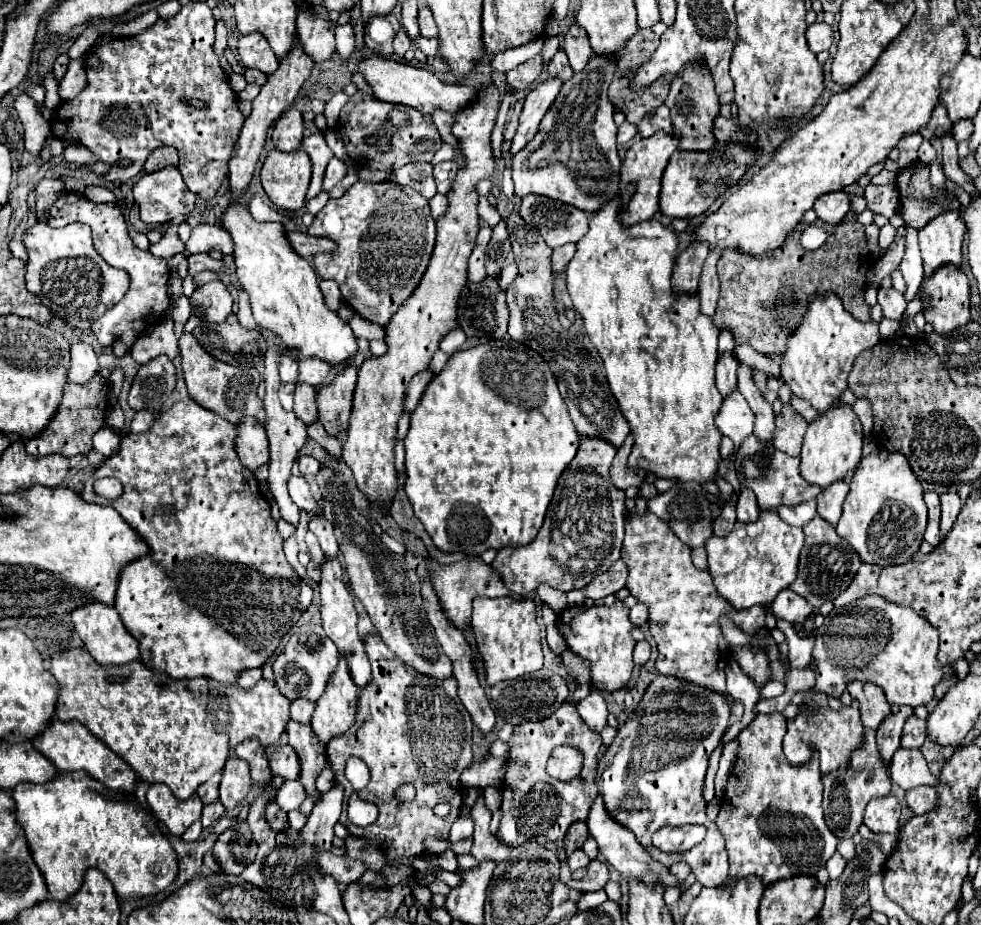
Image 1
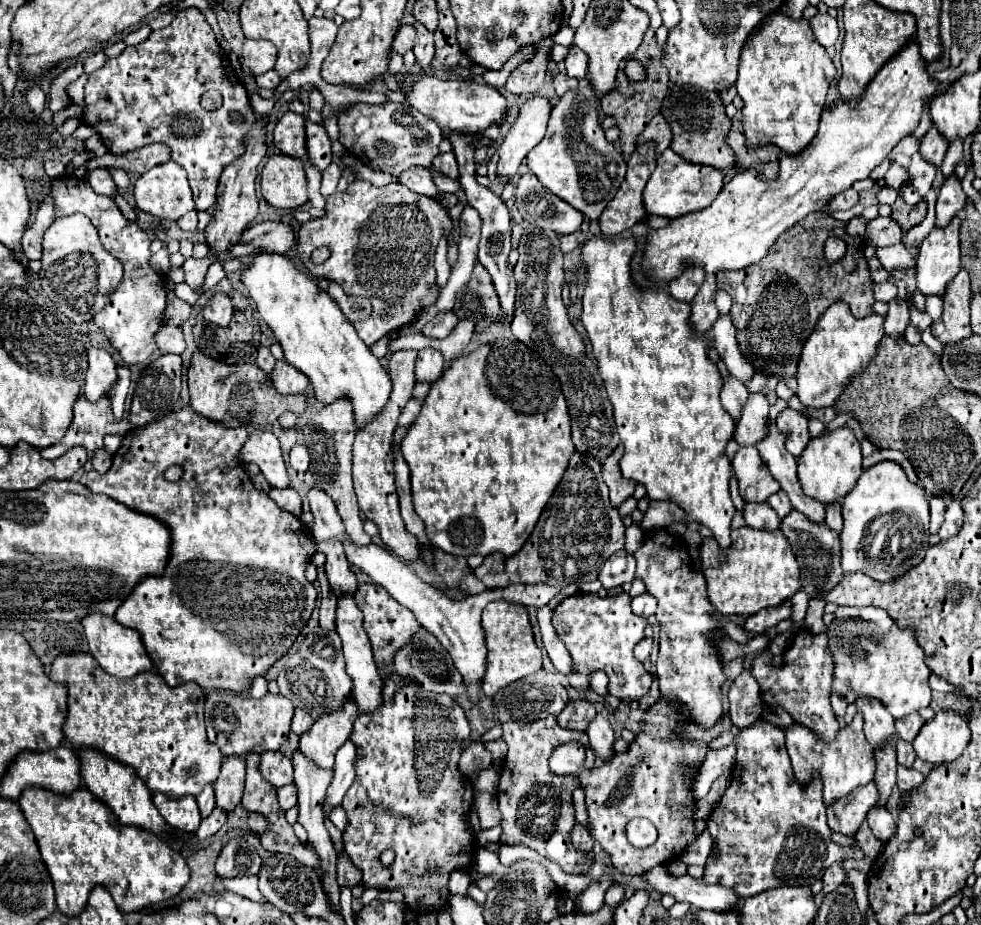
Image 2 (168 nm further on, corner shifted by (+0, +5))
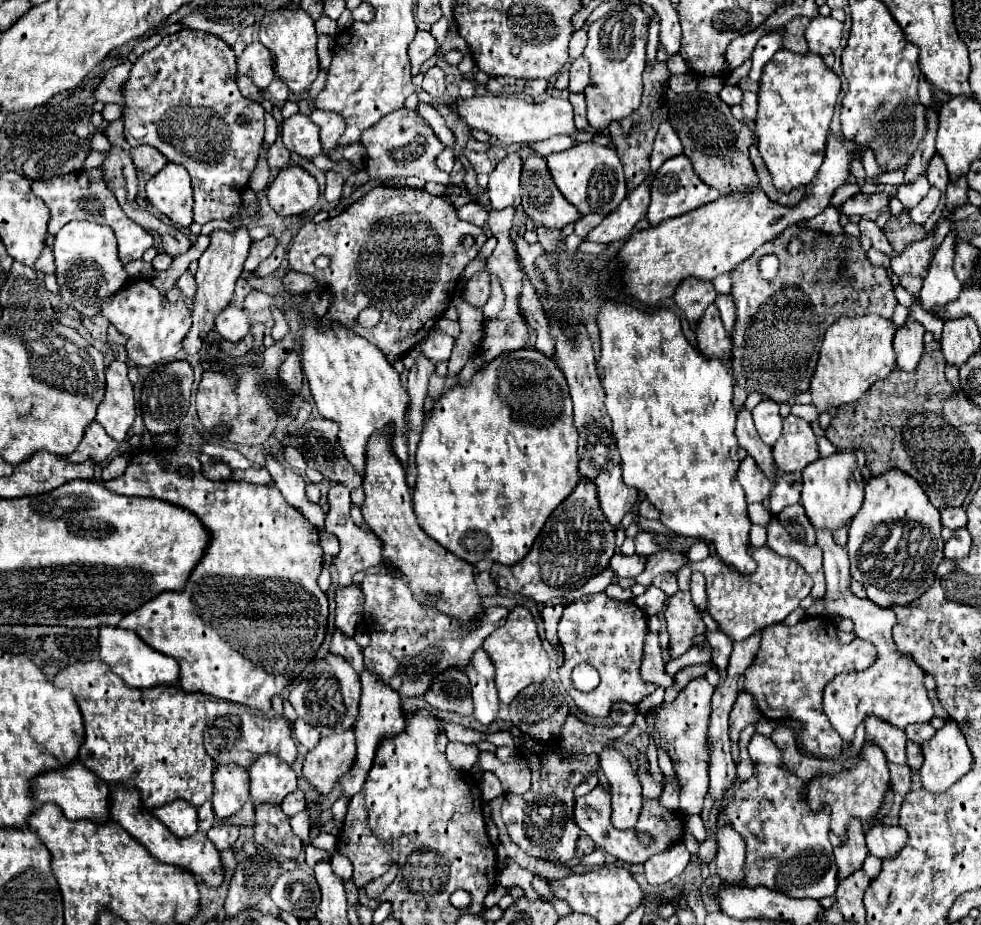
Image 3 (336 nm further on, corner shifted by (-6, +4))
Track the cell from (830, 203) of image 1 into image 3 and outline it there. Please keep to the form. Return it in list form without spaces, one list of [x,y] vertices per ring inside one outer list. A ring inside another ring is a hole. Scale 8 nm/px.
[[[872,193],[872,195],[852,195],[848,201],[842,203],[842,213],[844,215],[866,215],[866,213],[878,213],[884,207],[888,207],[892,195],[884,195],[884,193]]]

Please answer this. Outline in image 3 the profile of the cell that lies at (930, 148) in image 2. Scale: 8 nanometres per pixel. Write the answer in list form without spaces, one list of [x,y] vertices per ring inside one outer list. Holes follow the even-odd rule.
[[[936,153],[932,157],[932,161],[928,163],[926,177],[928,177],[930,185],[936,185],[940,191],[946,191],[946,185],[950,181],[950,177],[948,177],[948,169],[944,167],[944,159],[940,159],[940,153]]]

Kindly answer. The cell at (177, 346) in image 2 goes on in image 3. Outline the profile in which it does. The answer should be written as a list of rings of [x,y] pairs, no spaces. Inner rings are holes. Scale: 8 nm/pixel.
[[[244,225],[236,227],[234,233],[228,231],[212,231],[210,233],[210,247],[204,251],[204,255],[198,261],[198,273],[196,273],[196,299],[194,299],[194,309],[192,309],[192,327],[188,335],[182,339],[182,349],[188,355],[196,355],[200,351],[202,339],[208,335],[208,331],[214,327],[216,315],[230,305],[234,283],[242,273],[242,265],[246,261],[248,249],[252,245],[252,239],[248,235],[248,229]]]

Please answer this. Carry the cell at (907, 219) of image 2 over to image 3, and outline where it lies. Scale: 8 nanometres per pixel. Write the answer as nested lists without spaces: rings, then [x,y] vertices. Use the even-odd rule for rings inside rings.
[[[904,209],[900,215],[892,215],[884,227],[884,233],[888,237],[888,241],[892,243],[892,247],[896,247],[896,251],[900,253],[904,245],[912,243],[912,241],[920,241],[924,239],[924,225],[918,225],[910,219],[910,211]]]

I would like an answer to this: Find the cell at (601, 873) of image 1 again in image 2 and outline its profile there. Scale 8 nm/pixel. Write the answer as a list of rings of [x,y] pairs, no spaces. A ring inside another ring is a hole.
[[[548,716],[544,720],[536,720],[530,724],[522,722],[506,722],[502,724],[502,740],[508,744],[508,756],[502,764],[502,778],[498,784],[498,806],[502,812],[502,842],[508,846],[528,846],[542,856],[548,856],[556,864],[568,864],[572,874],[584,874],[594,864],[592,860],[578,862],[572,866],[568,860],[570,846],[570,830],[576,824],[574,806],[572,806],[572,792],[578,788],[578,778],[562,778],[554,774],[548,766],[550,754],[558,744],[564,742],[580,742],[588,750],[588,768],[594,766],[596,756],[594,750],[588,746],[588,736],[584,732],[572,732],[558,726],[556,716]]]

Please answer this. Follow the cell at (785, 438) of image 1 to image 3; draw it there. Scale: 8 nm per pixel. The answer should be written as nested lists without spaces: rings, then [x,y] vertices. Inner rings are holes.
[[[788,415],[784,419],[782,435],[772,447],[774,461],[780,473],[802,471],[806,465],[820,457],[816,435],[808,421],[796,415]]]

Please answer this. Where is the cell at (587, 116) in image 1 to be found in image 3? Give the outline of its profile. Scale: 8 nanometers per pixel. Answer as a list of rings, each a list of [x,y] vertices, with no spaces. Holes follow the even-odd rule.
[[[576,141],[574,147],[560,151],[560,153],[550,153],[546,157],[546,165],[550,169],[550,175],[560,189],[560,193],[582,213],[600,213],[608,215],[614,211],[620,201],[626,197],[626,181],[624,181],[624,171],[618,153],[612,147],[602,147],[598,143],[580,143]]]

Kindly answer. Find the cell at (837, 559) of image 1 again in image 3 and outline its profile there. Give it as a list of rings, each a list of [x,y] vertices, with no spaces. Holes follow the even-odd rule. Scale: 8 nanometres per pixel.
[[[800,503],[780,511],[778,519],[784,525],[784,529],[788,531],[788,535],[792,535],[792,539],[796,539],[798,543],[804,543],[804,545],[816,545],[814,527],[808,521],[808,517],[804,513],[804,507]]]

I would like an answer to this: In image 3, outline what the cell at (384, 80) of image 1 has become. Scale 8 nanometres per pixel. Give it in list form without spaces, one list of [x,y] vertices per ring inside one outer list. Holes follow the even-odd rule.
[[[474,95],[470,99],[462,99],[462,97],[456,99],[454,103],[450,103],[450,109],[464,125],[472,129],[482,129],[506,145],[522,143],[522,141],[544,141],[558,133],[568,133],[568,135],[576,133],[574,119],[572,119],[574,113],[568,99],[550,97],[542,103],[532,103],[520,97]]]

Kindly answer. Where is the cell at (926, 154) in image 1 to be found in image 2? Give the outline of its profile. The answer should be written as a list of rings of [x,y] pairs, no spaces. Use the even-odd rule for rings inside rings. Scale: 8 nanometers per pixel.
[[[914,154],[912,156],[912,164],[908,168],[908,174],[910,174],[910,184],[918,190],[918,194],[924,200],[926,194],[930,192],[930,188],[932,188],[932,182],[934,182],[934,176],[936,176],[936,168],[930,162],[922,160],[920,154]]]

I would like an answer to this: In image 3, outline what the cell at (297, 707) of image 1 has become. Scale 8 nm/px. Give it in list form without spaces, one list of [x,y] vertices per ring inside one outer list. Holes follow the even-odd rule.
[[[296,719],[294,721],[294,735],[296,739],[306,747],[306,749],[314,749],[320,741],[320,733],[316,727],[312,727],[310,723],[302,721],[302,719]]]

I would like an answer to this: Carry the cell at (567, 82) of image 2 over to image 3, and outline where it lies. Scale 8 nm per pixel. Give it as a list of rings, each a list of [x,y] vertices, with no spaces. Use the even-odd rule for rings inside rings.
[[[570,93],[570,95],[568,95],[568,101],[570,101],[572,107],[574,107],[576,127],[578,127],[578,129],[584,129],[584,127],[588,125],[588,121],[586,121],[586,97],[584,97],[584,93]]]

